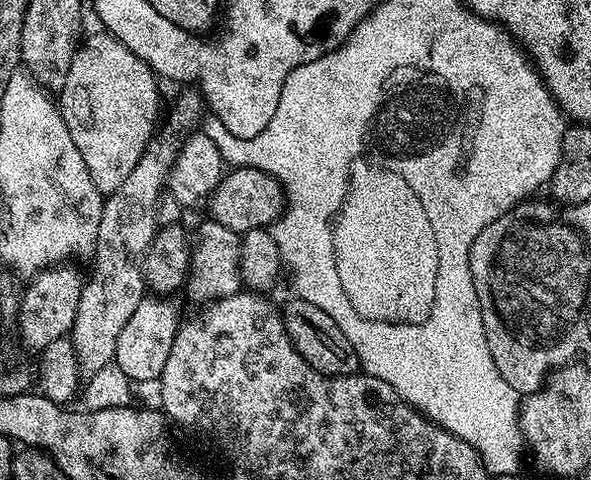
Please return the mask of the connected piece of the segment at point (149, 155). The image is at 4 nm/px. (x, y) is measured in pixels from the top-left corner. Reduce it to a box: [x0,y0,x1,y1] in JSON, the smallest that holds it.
[70,89,206,376]

